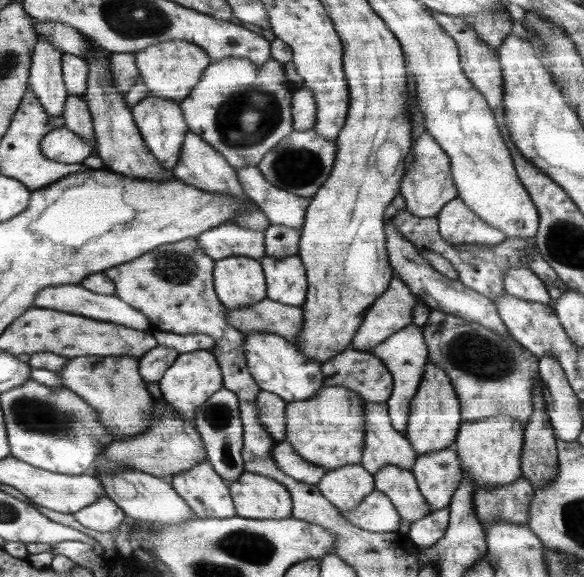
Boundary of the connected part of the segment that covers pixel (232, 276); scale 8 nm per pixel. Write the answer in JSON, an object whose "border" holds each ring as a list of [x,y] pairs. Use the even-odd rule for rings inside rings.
{"border":[[[231,256],[216,261],[213,286],[226,309],[249,308],[268,297],[268,283],[261,261],[245,256]]]}

